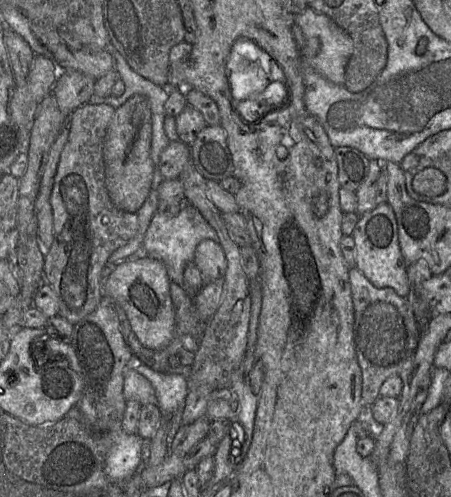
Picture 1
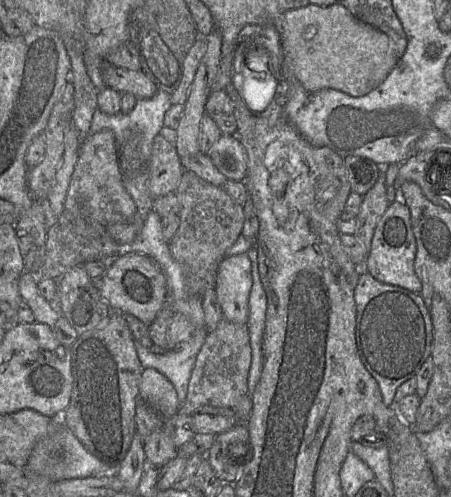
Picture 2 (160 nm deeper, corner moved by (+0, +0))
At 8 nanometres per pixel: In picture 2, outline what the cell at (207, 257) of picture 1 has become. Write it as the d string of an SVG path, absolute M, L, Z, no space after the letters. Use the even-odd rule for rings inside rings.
M248 254L224 257L217 269L215 292L225 319L247 324L251 287L251 261Z

